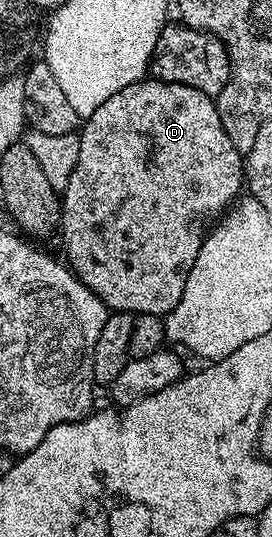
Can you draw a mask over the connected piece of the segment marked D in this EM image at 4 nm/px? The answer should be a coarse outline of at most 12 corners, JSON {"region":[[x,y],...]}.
{"region":[[143,78],[85,117],[65,263],[165,318],[243,191],[215,97]]}

